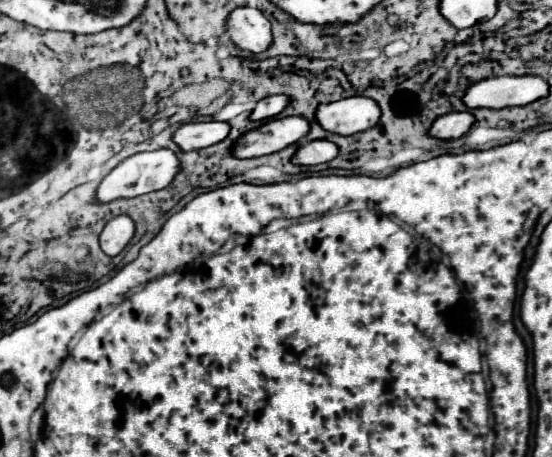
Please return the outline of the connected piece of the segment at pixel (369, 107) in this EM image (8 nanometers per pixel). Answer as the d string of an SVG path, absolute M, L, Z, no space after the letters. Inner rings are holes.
M346 97L334 103L322 103L316 109L316 121L322 129L338 135L354 135L378 123L378 103L368 97Z

